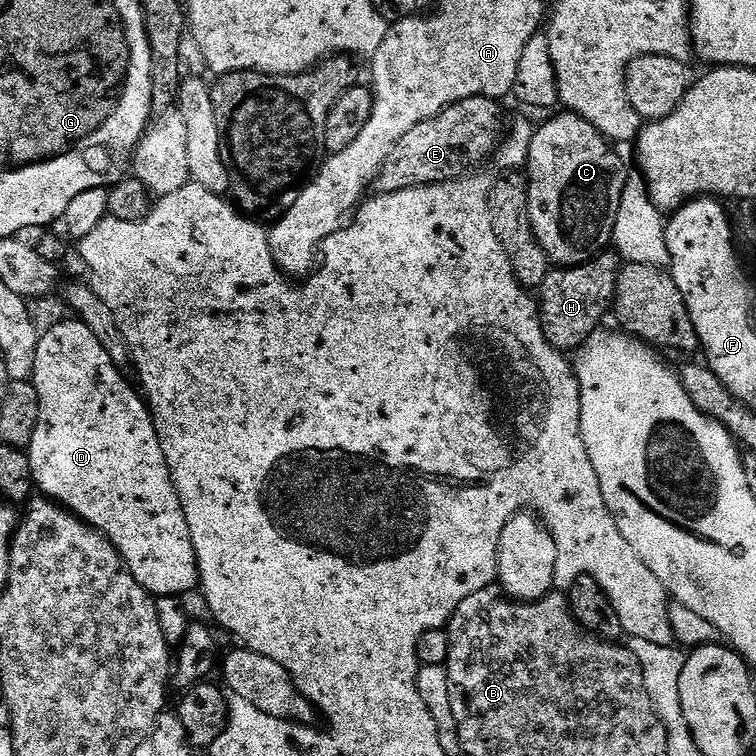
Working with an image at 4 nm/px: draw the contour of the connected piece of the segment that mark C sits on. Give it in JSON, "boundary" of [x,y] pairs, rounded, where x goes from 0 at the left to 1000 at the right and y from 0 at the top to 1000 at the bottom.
{"boundary":[[[761,151],[735,153],[726,164],[708,171],[698,217],[704,222],[701,263],[704,298],[712,320],[722,331],[731,351],[765,354],[784,348],[803,328],[811,327],[817,299],[817,278],[823,272],[825,247],[831,245],[832,224],[825,224],[816,197],[776,159]]]}

